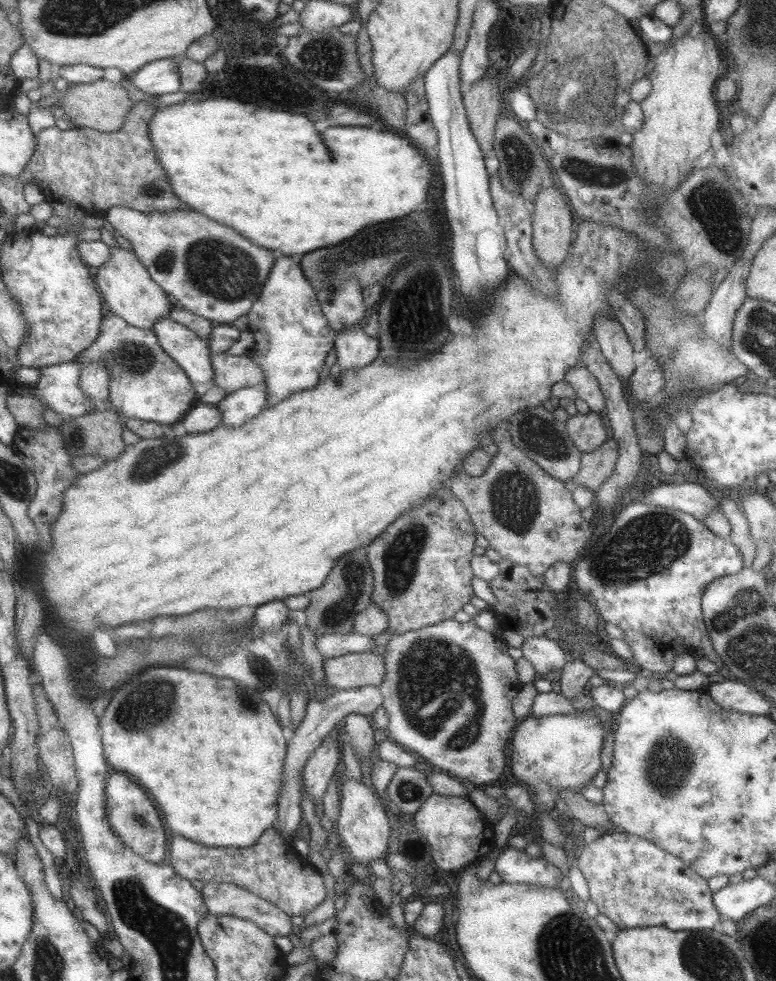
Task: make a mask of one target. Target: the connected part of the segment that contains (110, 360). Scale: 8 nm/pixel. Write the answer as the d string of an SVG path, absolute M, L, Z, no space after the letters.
M109 308L105 310L103 332L95 343L79 354L78 363L83 367L91 362L106 364L107 370L111 372L109 402L124 418L158 423L183 420L194 405L199 403L194 381L186 369L170 353L165 352L158 334L153 330L137 328Z

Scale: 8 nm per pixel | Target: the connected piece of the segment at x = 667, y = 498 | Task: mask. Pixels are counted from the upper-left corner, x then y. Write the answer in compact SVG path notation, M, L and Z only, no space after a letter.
M685 481L684 484L653 484L651 490L642 492L642 502L649 505L669 508L671 510L686 512L693 515L697 520L701 520L703 515L719 509L719 501L713 499L707 492L707 484L691 484Z

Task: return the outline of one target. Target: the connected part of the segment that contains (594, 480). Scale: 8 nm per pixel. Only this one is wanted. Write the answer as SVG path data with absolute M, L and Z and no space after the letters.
M613 438L607 439L591 452L582 452L579 457L579 470L568 486L584 486L595 493L601 483L613 473L617 455L617 443Z

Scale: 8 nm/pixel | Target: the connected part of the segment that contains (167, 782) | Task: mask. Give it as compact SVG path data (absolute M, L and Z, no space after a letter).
M163 666L145 669L143 673L123 684L123 687L115 690L111 702L100 718L102 728L102 742L107 760L117 770L129 774L135 774L141 778L141 784L151 792L157 800L161 812L165 814L165 820L171 830L183 834L189 840L207 845L208 847L250 847L262 836L262 832L278 821L278 792L282 779L282 764L287 752L287 735L280 724L277 724L275 716L269 712L267 702L263 701L261 688L249 689L231 678L217 678L207 672L193 672L193 670L181 670L181 668L163 668Z

